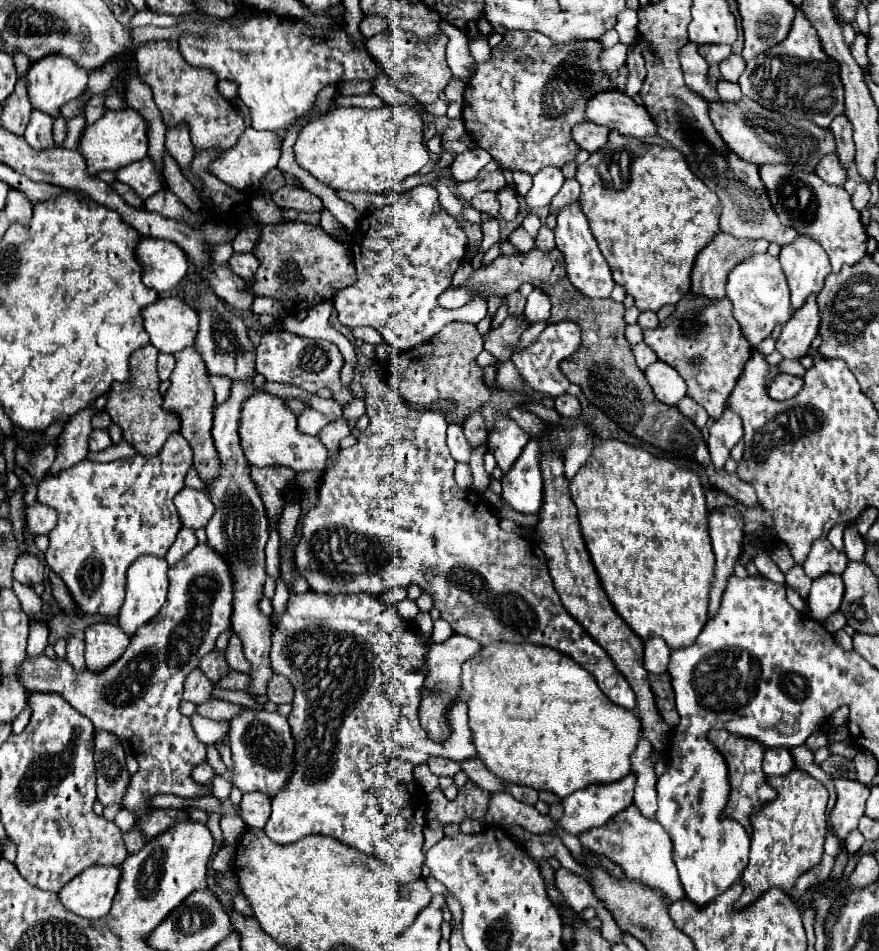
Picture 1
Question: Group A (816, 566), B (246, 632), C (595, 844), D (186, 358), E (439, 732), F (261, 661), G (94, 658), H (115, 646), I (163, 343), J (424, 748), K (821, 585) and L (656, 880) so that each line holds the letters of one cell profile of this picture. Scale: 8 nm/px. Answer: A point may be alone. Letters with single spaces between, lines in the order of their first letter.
A
B F
C L
D
E
G H
I
J
K

